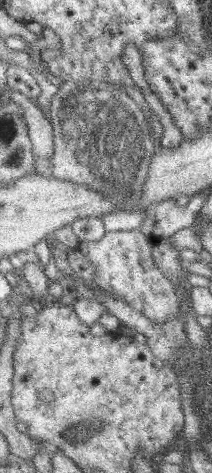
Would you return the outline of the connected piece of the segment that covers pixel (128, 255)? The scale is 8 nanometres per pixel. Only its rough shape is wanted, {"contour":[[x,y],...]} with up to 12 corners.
{"contour":[[138,229],[79,246],[95,254],[95,288],[153,323],[180,314],[176,286]]}

